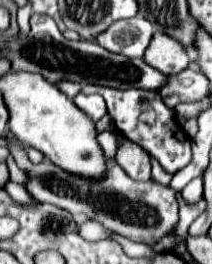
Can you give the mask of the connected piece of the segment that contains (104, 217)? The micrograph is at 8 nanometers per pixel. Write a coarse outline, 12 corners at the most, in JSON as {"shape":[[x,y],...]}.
{"shape":[[28,163],[36,201],[156,245],[178,225],[174,190],[116,163],[82,181]]}

